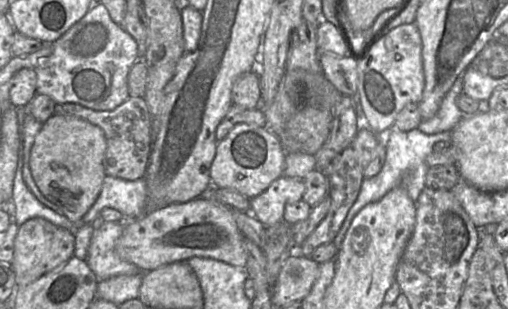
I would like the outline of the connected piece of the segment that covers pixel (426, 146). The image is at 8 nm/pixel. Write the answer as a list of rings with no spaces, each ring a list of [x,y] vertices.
[[[391,127],[389,131],[384,134],[384,144],[386,147],[386,157],[381,171],[370,178],[363,178],[361,188],[357,199],[349,209],[341,228],[339,229],[333,242],[339,249],[345,233],[349,228],[354,216],[368,203],[380,200],[391,189],[404,185],[410,198],[416,202],[422,187],[426,187],[425,178],[429,168],[426,158],[433,152],[435,143],[444,141],[451,143],[451,131],[440,132],[436,134],[424,134],[419,129],[411,129],[409,131],[401,131],[395,127]]]

